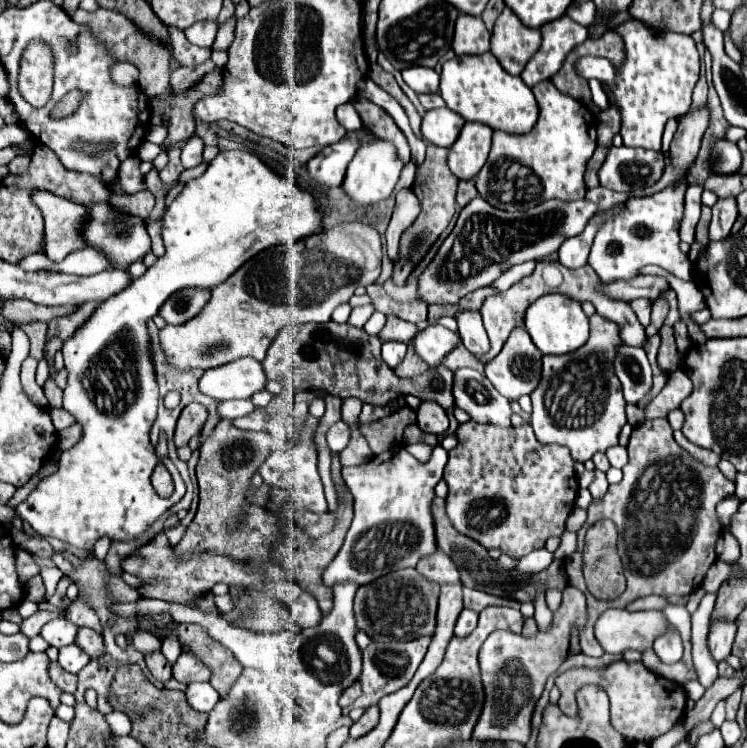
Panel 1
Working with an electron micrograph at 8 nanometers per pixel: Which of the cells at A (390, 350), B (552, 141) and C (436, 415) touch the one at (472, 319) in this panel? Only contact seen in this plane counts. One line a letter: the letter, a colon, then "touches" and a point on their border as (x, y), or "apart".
A: apart
B: apart
C: apart

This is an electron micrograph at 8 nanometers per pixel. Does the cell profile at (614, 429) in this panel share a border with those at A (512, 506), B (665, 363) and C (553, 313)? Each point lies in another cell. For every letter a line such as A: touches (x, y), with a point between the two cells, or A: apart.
A: touches (551, 443)
B: apart
C: touches (577, 348)

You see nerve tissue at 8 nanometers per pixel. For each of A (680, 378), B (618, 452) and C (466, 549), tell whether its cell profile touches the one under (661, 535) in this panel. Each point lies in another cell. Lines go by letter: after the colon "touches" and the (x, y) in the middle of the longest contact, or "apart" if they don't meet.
A: touches (655, 418)
B: touches (628, 457)
C: touches (566, 572)

